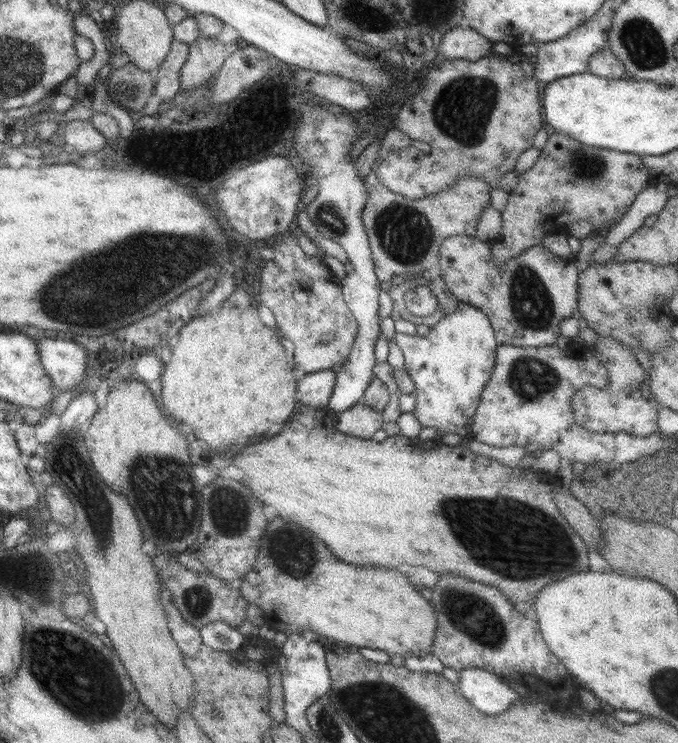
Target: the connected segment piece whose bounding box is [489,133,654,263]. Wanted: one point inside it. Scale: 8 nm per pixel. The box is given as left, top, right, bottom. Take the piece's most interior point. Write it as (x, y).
(569, 182)

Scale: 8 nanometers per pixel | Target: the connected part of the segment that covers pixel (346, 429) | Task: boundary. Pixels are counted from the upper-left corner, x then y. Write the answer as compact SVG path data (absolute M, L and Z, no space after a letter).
M361 400L336 415L336 429L360 439L370 439L381 428L381 422L381 413L369 408Z

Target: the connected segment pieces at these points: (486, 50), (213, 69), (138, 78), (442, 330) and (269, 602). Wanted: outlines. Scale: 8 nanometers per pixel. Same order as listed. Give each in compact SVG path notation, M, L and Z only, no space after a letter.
M453 27L440 40L439 52L444 60L479 60L493 51L492 42L471 27Z
M199 36L188 45L188 57L179 69L179 90L197 88L208 82L237 48L235 41L223 43L215 38Z
M108 61L96 74L103 79L111 100L126 112L141 111L147 98L153 94L153 73L139 70L131 61L116 69Z
M458 303L453 312L445 313L426 336L395 333L404 361L403 368L412 380L415 404L411 414L421 427L434 428L440 436L472 438L473 415L480 394L491 376L498 342L489 319L478 308Z
M271 510L265 514L265 518L269 524L263 532L255 564L243 575L238 589L248 604L264 612L271 626L289 632L311 630L332 642L345 642L359 649L383 650L387 655L396 654L403 659L409 655L423 657L431 653L437 629L433 606L409 584L405 576L395 570L357 568L343 564L331 552L327 552L327 546L311 532L299 528L293 522L283 522Z

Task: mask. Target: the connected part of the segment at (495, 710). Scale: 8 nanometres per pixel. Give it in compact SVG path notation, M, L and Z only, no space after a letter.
M479 668L459 672L457 686L461 696L486 715L499 714L521 699L517 692L508 688L504 679Z

